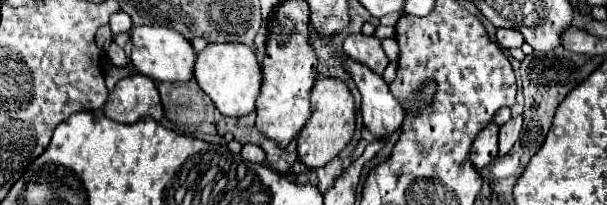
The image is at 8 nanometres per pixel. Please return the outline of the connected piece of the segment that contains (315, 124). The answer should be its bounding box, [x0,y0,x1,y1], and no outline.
[298,77,356,169]

